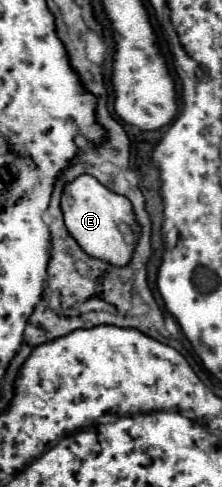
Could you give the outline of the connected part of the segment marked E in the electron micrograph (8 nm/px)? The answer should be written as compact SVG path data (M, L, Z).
M83 173L63 187L61 211L67 231L87 255L111 265L127 265L131 249L135 249L135 241L139 239L139 229L135 229L135 217L131 217L131 201L127 201L127 197L109 191L93 175Z

